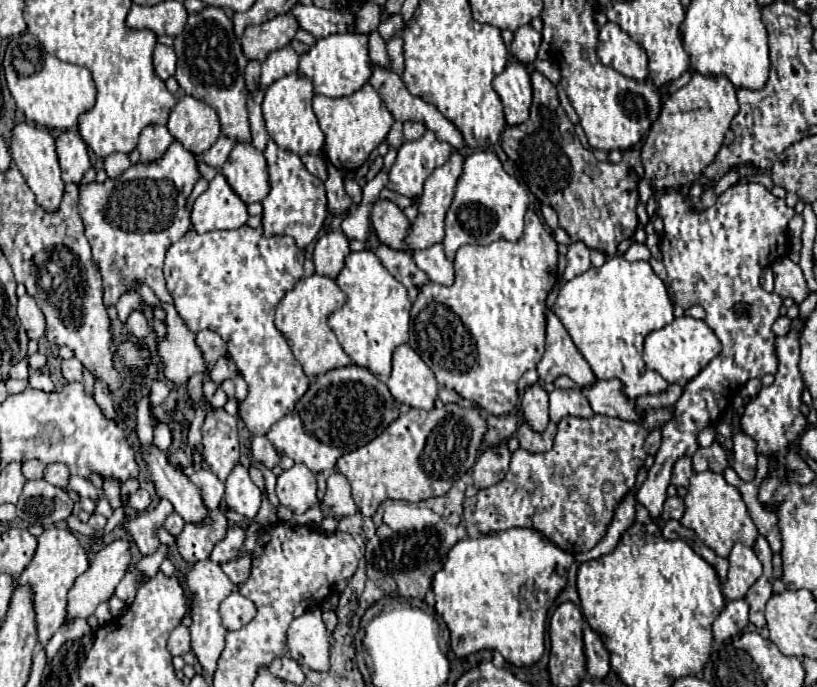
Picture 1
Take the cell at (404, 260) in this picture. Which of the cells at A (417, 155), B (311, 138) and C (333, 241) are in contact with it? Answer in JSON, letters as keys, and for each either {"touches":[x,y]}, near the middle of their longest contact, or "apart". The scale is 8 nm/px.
{"A":"apart","B":"apart","C":"apart"}

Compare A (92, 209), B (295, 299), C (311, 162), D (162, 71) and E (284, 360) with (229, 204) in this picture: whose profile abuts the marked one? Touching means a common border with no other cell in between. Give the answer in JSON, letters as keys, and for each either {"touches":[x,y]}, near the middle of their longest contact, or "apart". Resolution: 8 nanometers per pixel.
{"A":{"touches":[190,219]},"B":"apart","C":"apart","D":"apart","E":{"touches":[216,229]}}

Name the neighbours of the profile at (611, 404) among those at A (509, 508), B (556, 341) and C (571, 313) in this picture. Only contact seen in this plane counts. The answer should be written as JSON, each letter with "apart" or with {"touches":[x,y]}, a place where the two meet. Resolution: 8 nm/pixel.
{"A":{"touches":[616,417]},"B":{"touches":[588,383]},"C":{"touches":[621,385]}}

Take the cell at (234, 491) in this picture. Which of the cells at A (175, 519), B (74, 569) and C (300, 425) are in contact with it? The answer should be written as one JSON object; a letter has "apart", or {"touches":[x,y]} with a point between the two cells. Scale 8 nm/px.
{"A":"apart","B":"apart","C":"apart"}

